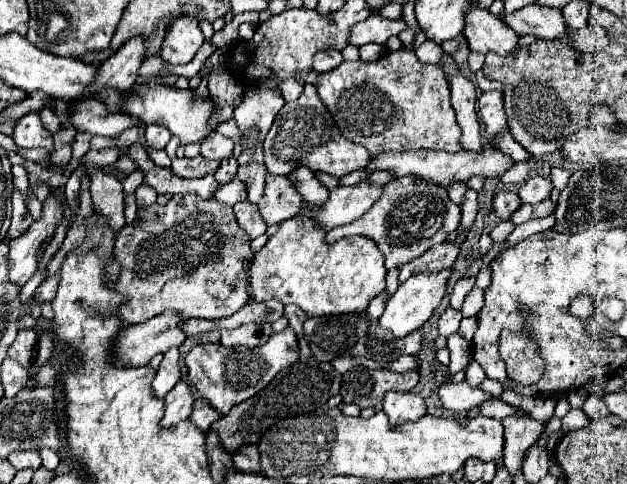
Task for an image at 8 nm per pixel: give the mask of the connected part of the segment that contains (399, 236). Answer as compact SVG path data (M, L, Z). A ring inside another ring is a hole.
M412 175L400 177L384 185L384 195L364 213L360 219L334 227L326 235L326 243L336 243L342 237L366 235L376 241L380 251L386 257L386 269L398 269L412 259L420 257L432 245L444 243L450 233L460 225L460 207L450 201L444 187L436 183L424 183L424 179L412 179Z

